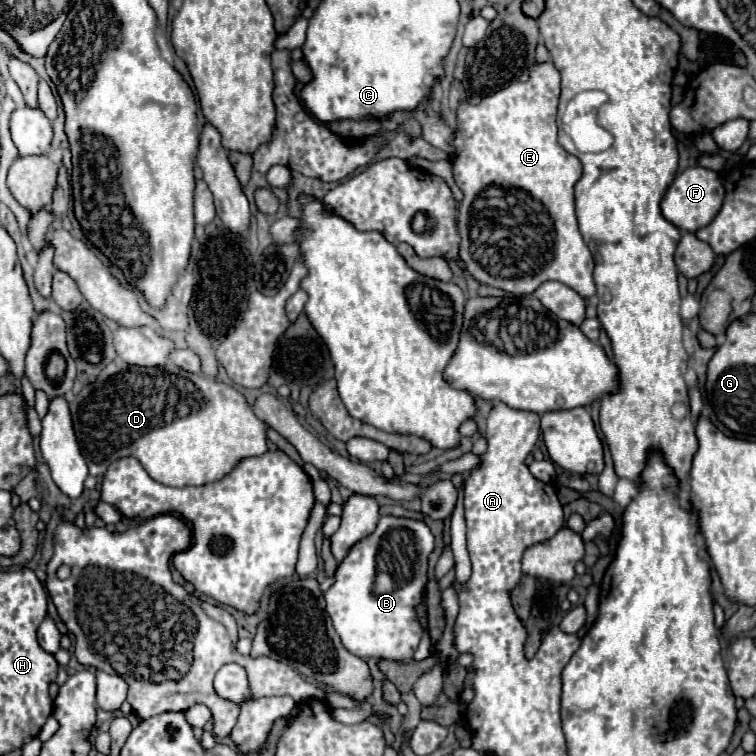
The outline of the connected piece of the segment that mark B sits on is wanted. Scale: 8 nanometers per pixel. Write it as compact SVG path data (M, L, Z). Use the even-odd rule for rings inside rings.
M382 516L376 530L358 542L336 570L336 582L324 594L338 636L348 652L360 658L386 658L410 662L422 638L416 616L426 582L428 556L434 550L434 536L422 520Z

